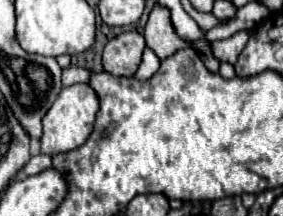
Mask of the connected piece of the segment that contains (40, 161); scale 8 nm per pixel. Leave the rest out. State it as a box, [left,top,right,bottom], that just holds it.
[22,154,52,176]

